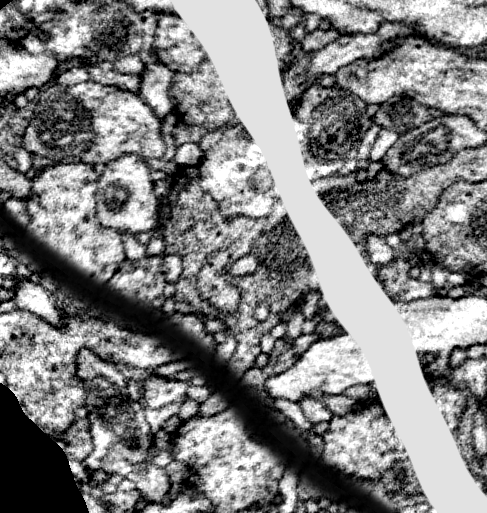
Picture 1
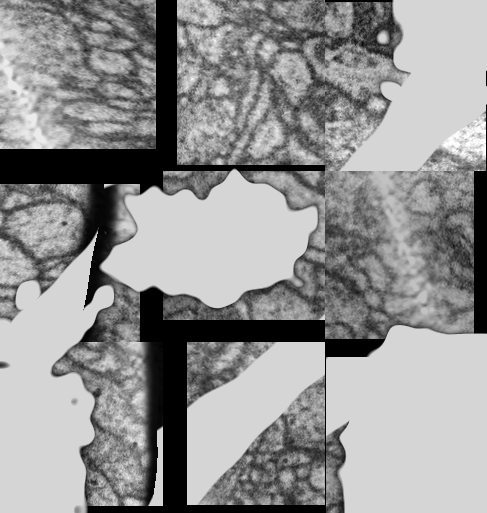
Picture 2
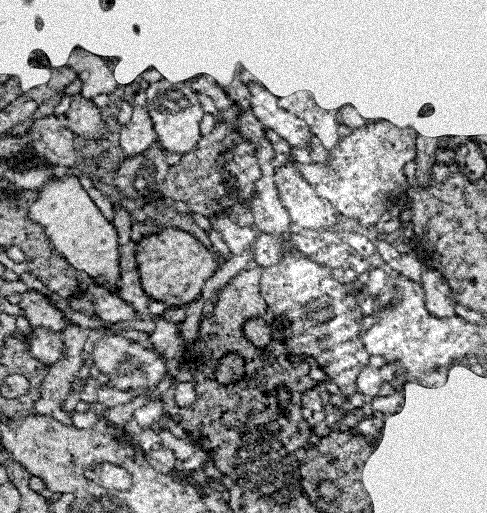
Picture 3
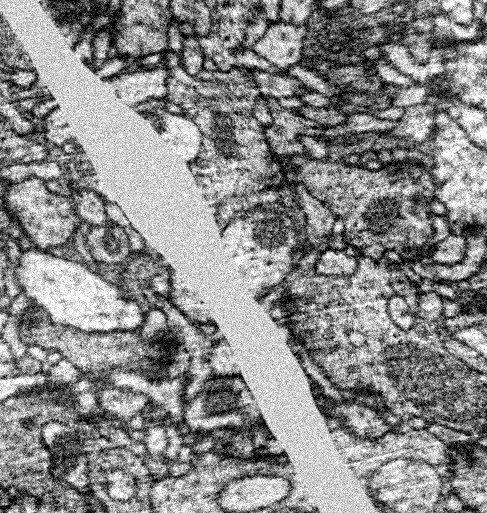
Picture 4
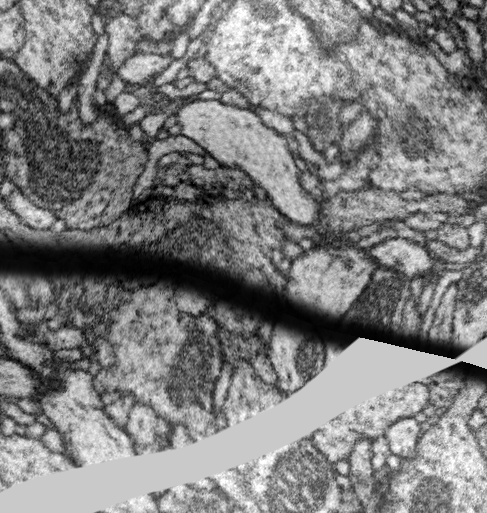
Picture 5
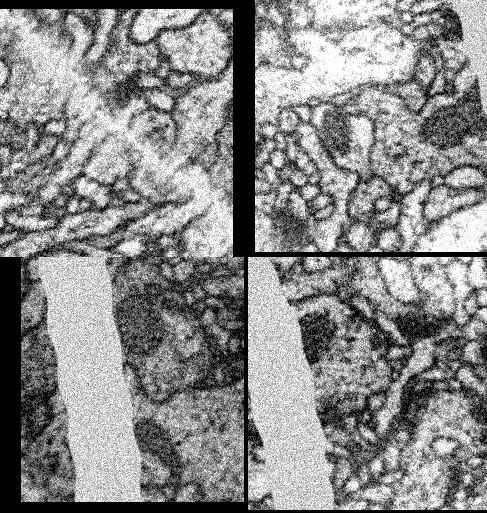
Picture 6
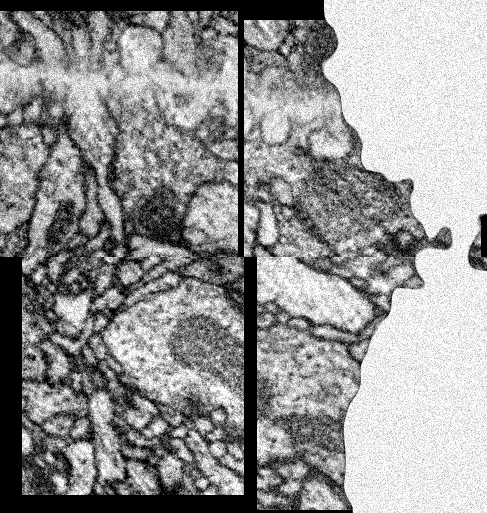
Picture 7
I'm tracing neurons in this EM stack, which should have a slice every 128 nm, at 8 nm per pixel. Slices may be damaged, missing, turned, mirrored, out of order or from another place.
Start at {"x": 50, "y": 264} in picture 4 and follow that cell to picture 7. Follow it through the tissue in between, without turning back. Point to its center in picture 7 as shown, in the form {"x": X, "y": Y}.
{"x": 262, "y": 275}

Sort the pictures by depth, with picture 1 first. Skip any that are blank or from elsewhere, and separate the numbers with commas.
1, 5, 7, 6, 2, 3, 4

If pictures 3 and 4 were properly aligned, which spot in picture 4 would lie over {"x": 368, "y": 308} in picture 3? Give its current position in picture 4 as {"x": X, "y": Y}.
{"x": 423, "y": 185}

